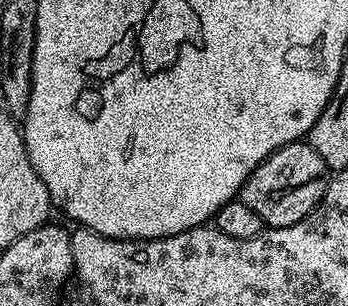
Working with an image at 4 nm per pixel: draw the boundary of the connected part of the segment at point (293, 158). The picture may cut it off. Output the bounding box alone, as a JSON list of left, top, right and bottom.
[240,140,327,227]

